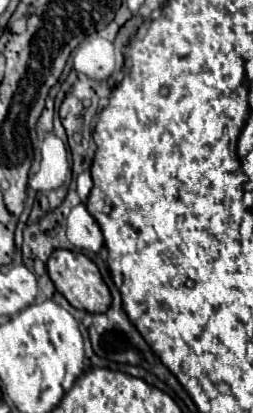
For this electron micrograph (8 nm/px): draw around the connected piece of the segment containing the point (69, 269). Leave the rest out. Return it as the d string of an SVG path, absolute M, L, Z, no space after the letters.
M57 249L49 261L47 261L47 271L51 281L55 283L55 289L73 305L75 309L83 309L89 313L105 313L111 305L111 293L109 287L105 285L97 265L85 257L79 251L67 251L67 249Z

